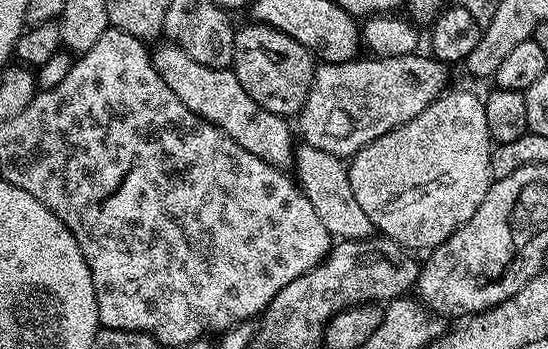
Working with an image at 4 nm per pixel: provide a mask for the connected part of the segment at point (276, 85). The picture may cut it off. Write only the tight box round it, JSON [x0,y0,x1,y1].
[233,23,315,119]

